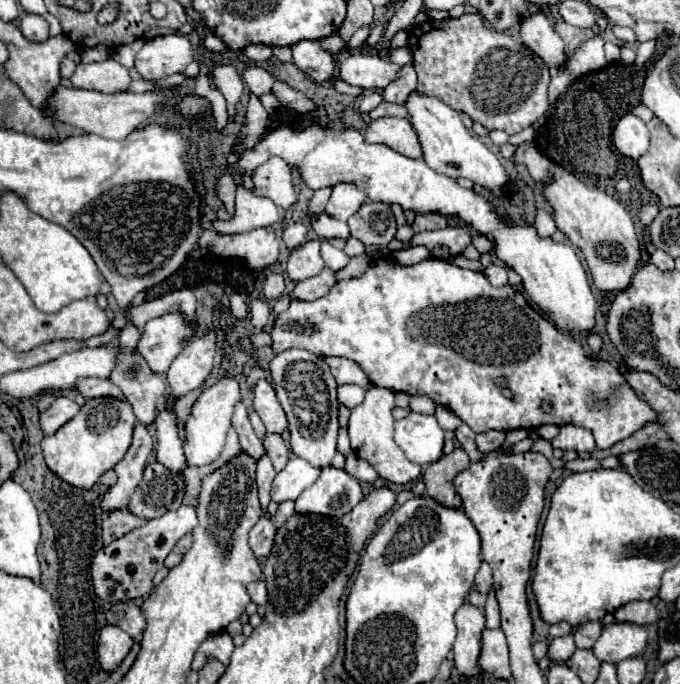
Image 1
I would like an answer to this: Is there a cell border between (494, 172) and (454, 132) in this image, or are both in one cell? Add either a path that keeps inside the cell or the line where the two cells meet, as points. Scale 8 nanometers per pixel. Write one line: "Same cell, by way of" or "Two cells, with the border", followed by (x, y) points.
Same cell, by way of (493, 169)

